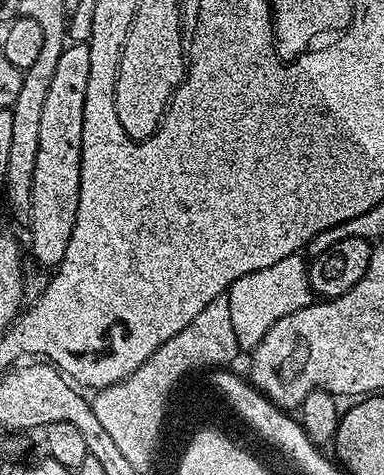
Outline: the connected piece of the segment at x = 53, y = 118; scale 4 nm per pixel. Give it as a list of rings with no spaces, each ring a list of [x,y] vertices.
[[[85,42],[70,43],[59,54],[59,63],[55,65],[55,74],[51,81],[51,87],[43,105],[43,119],[39,125],[39,154],[35,154],[35,178],[31,186],[31,210],[27,217],[29,223],[29,244],[33,247],[33,256],[41,264],[46,264],[49,270],[56,269],[60,264],[63,254],[67,254],[67,242],[71,242],[71,230],[75,230],[75,214],[79,210],[79,182],[80,182],[80,154],[83,150],[83,102],[87,98],[87,78],[91,74],[91,54],[89,45]]]

